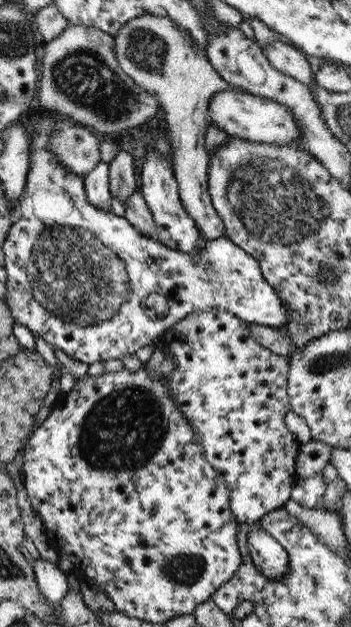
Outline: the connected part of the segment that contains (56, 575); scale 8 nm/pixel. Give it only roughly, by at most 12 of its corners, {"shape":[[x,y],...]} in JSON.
{"shape":[[41,557],[32,571],[40,593],[58,604],[67,594],[65,572]]}

